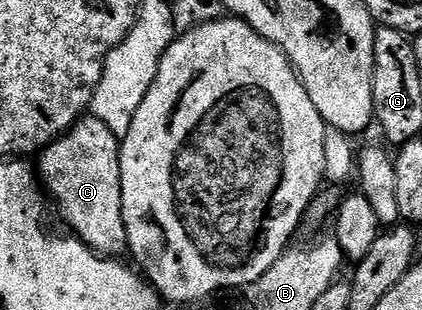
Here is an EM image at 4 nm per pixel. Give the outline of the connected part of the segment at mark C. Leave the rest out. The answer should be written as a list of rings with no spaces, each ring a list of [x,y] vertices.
[[[82,117],[68,133],[40,152],[38,159],[35,171],[40,186],[52,202],[57,202],[57,211],[65,218],[68,230],[103,257],[124,256],[129,242],[123,225],[119,136],[103,121]]]

